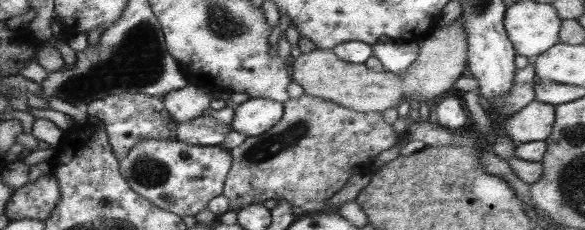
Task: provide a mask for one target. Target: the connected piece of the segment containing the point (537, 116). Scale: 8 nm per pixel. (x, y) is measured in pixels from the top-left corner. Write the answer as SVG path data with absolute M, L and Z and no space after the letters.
M533 99L503 120L504 131L518 143L544 141L552 129L553 105Z

